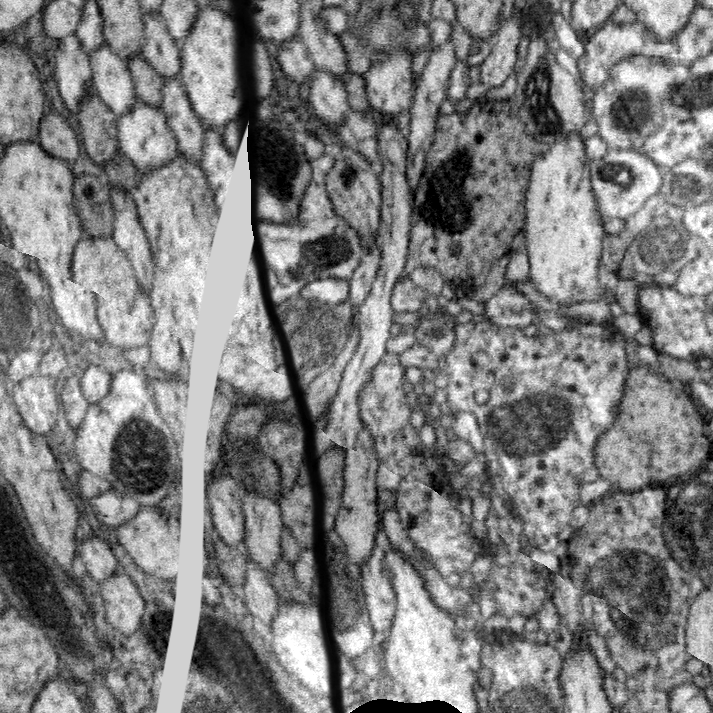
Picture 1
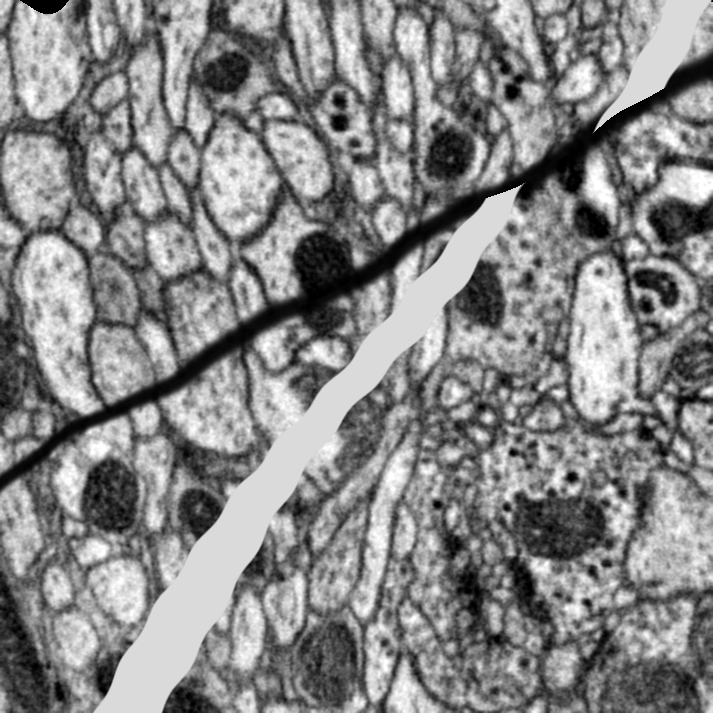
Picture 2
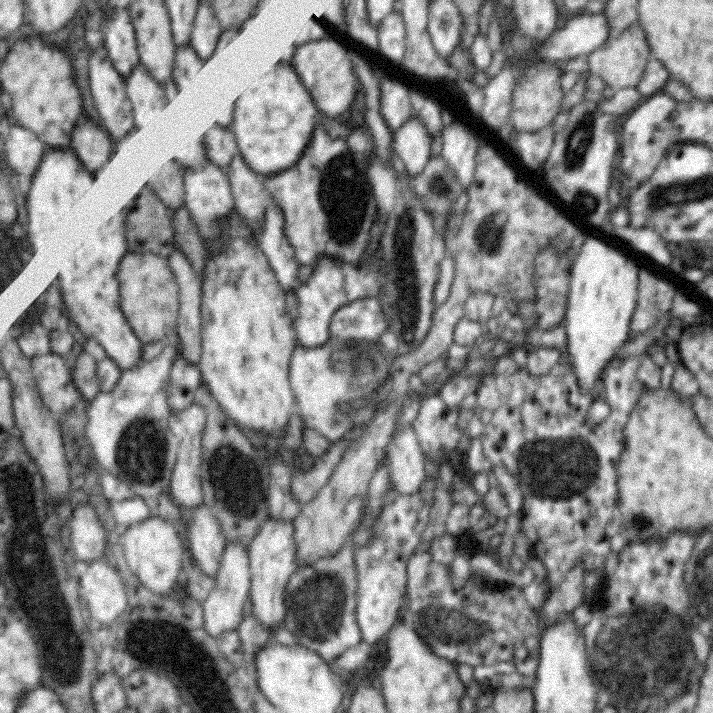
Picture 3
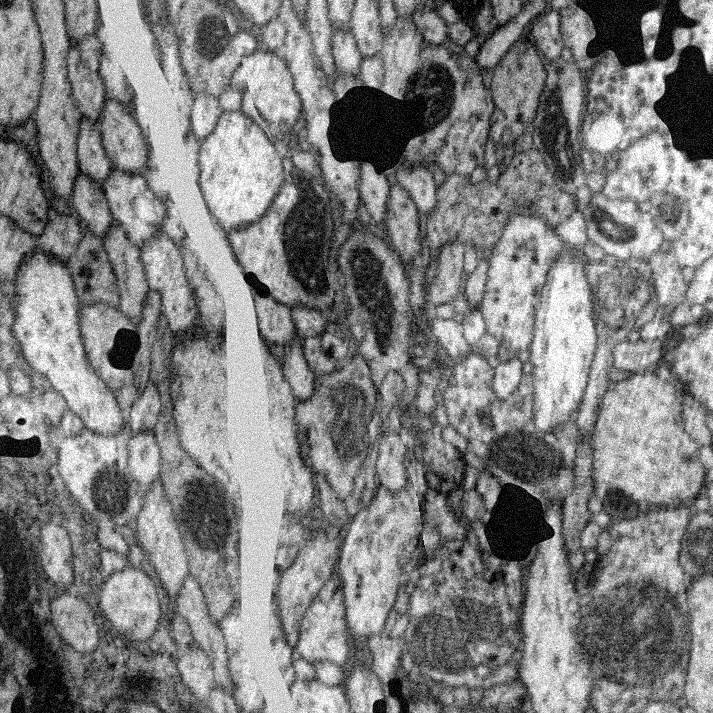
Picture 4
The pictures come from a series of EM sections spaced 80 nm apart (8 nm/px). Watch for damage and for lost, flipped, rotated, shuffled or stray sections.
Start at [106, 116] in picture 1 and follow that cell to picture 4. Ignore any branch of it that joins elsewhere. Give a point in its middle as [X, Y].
[126, 260]

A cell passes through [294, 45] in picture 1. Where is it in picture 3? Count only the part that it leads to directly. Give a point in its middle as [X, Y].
[396, 107]

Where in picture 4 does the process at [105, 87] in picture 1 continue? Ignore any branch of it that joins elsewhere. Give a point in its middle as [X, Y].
[134, 206]

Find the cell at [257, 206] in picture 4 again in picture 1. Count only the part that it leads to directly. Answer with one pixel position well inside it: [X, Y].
[224, 66]

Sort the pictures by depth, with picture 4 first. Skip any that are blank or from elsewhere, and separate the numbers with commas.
4, 3, 2, 1

